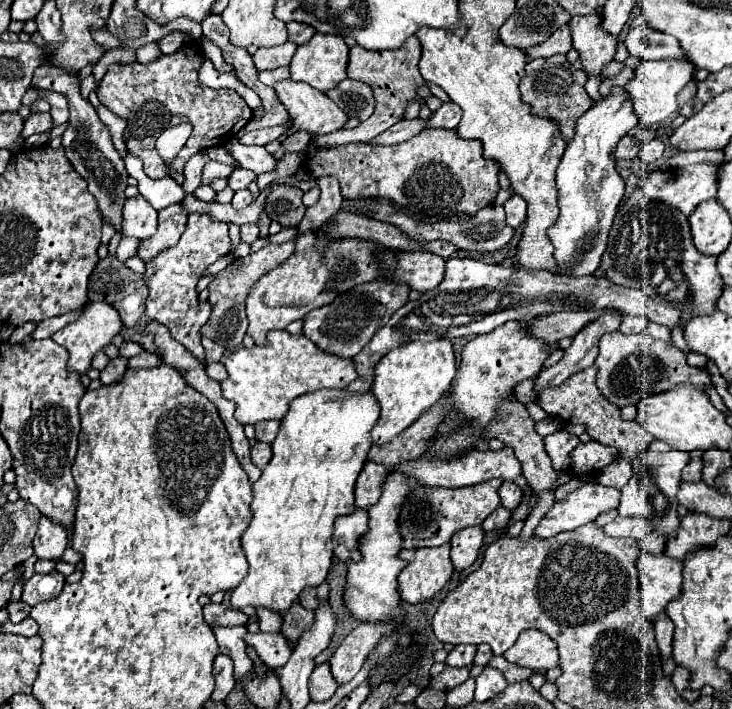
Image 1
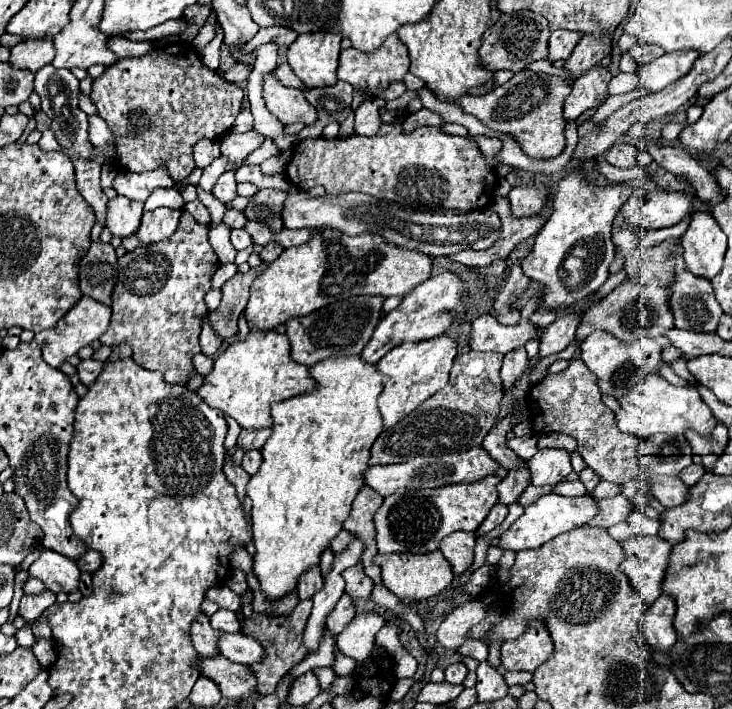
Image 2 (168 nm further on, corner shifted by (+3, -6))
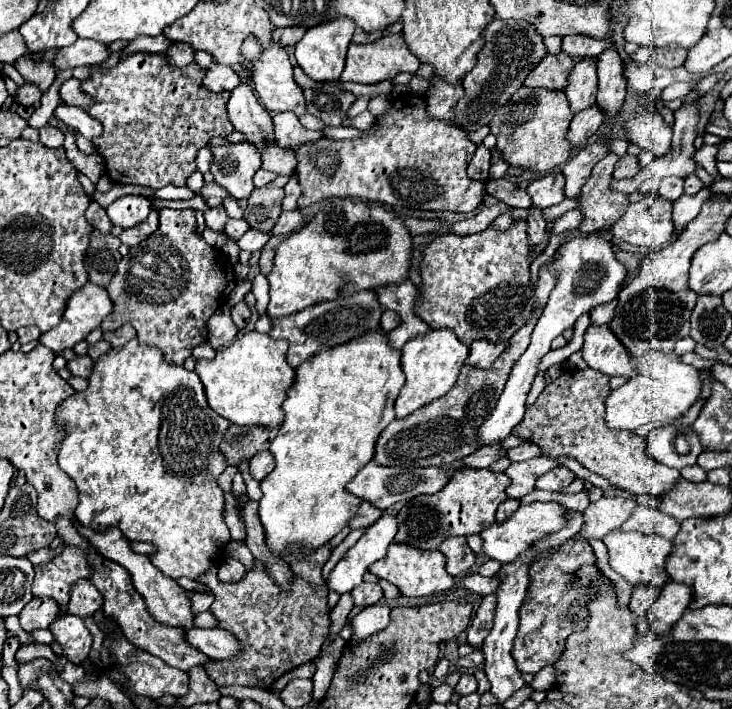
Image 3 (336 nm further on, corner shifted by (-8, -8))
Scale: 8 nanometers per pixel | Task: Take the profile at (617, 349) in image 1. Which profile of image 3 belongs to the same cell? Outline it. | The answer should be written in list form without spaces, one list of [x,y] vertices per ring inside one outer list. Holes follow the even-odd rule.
[[[607,325],[587,327],[581,353],[591,369],[597,369],[605,375],[621,375],[625,379],[635,375],[631,355],[625,351],[623,343],[619,343],[619,339]]]

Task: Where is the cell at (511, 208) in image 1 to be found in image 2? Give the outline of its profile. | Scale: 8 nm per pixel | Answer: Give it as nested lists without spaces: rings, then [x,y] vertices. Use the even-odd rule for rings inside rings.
[[[512,187],[508,199],[510,199],[510,211],[516,219],[536,215],[544,203],[546,203],[548,189],[536,189],[536,187]]]

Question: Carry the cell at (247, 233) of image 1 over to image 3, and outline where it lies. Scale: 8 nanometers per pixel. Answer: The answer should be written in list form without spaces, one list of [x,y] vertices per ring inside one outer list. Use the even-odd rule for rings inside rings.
[[[249,229],[239,241],[237,245],[241,249],[247,249],[247,251],[261,251],[265,247],[265,243],[269,241],[269,233],[263,233],[263,231],[255,231],[255,229]]]

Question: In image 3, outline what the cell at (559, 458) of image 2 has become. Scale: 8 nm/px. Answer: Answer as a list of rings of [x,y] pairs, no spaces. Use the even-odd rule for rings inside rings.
[[[557,467],[545,475],[541,475],[535,483],[535,489],[547,489],[547,491],[563,491],[571,481],[575,479],[575,473],[571,473],[567,467]]]

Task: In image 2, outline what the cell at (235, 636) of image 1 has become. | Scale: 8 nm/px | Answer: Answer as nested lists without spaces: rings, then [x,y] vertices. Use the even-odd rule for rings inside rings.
[[[200,613],[194,621],[192,621],[192,629],[190,629],[190,635],[192,635],[192,643],[194,643],[194,649],[202,655],[202,657],[220,657],[220,649],[216,649],[216,641],[218,637],[222,635],[220,631],[214,631],[210,627],[210,619]]]

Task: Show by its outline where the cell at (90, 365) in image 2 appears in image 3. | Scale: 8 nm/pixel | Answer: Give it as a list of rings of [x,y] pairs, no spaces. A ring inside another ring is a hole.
[[[77,355],[75,359],[71,359],[71,361],[67,361],[67,369],[71,371],[71,375],[75,375],[75,377],[89,377],[91,375],[91,369],[93,369],[93,361],[91,361],[91,357],[87,357],[87,355]]]

